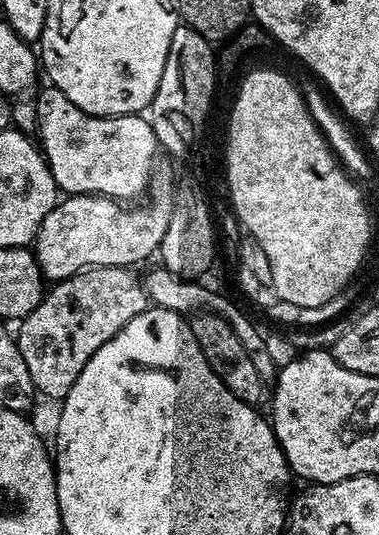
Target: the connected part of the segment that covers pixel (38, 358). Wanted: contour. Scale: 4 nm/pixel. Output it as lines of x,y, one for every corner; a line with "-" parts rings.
85,267
72,277
57,280
39,299
36,309
17,324
18,348
39,396
65,399
92,353
146,310
146,288
136,272
129,267

